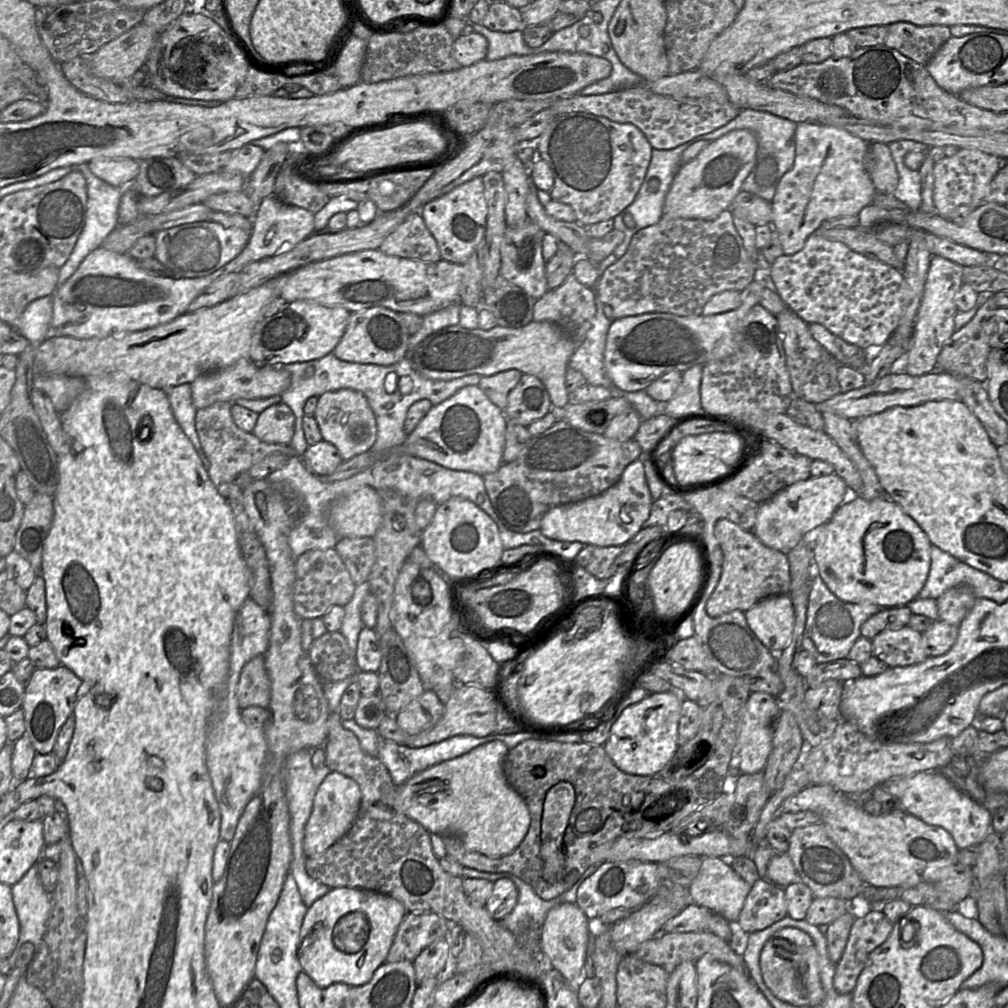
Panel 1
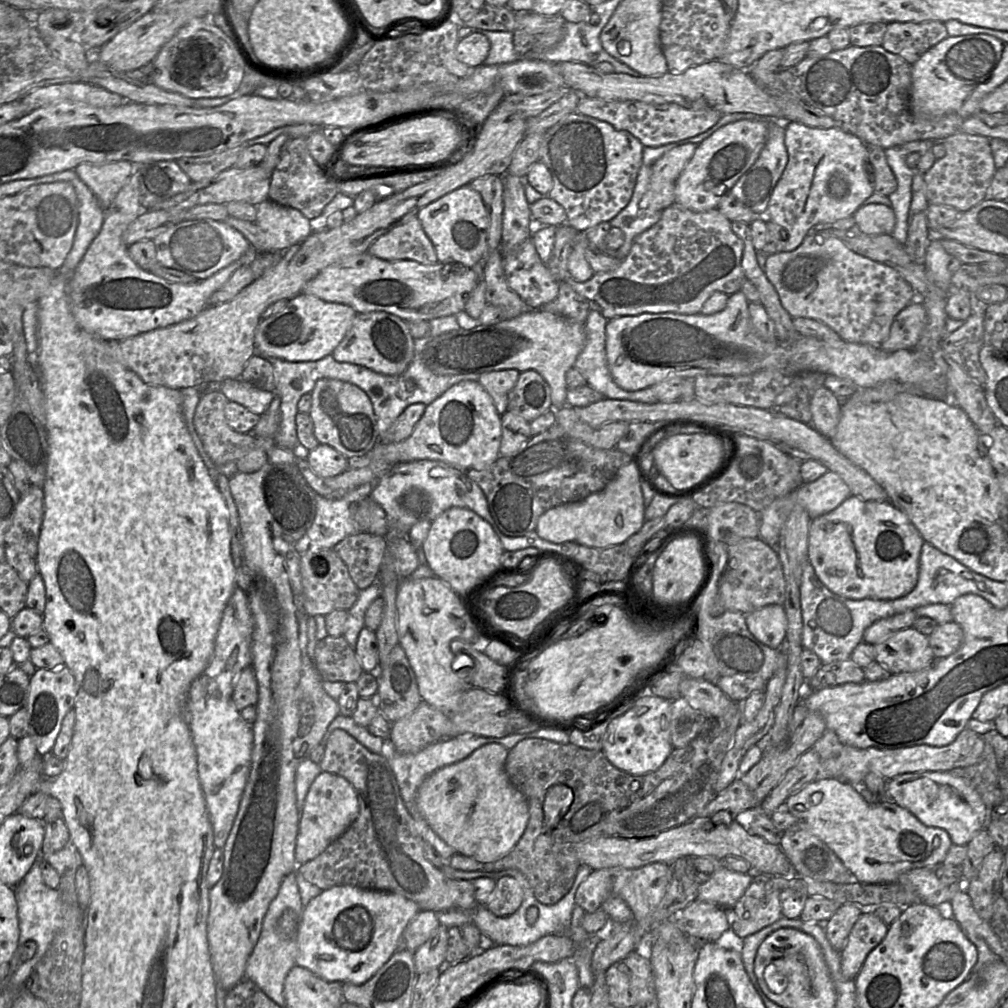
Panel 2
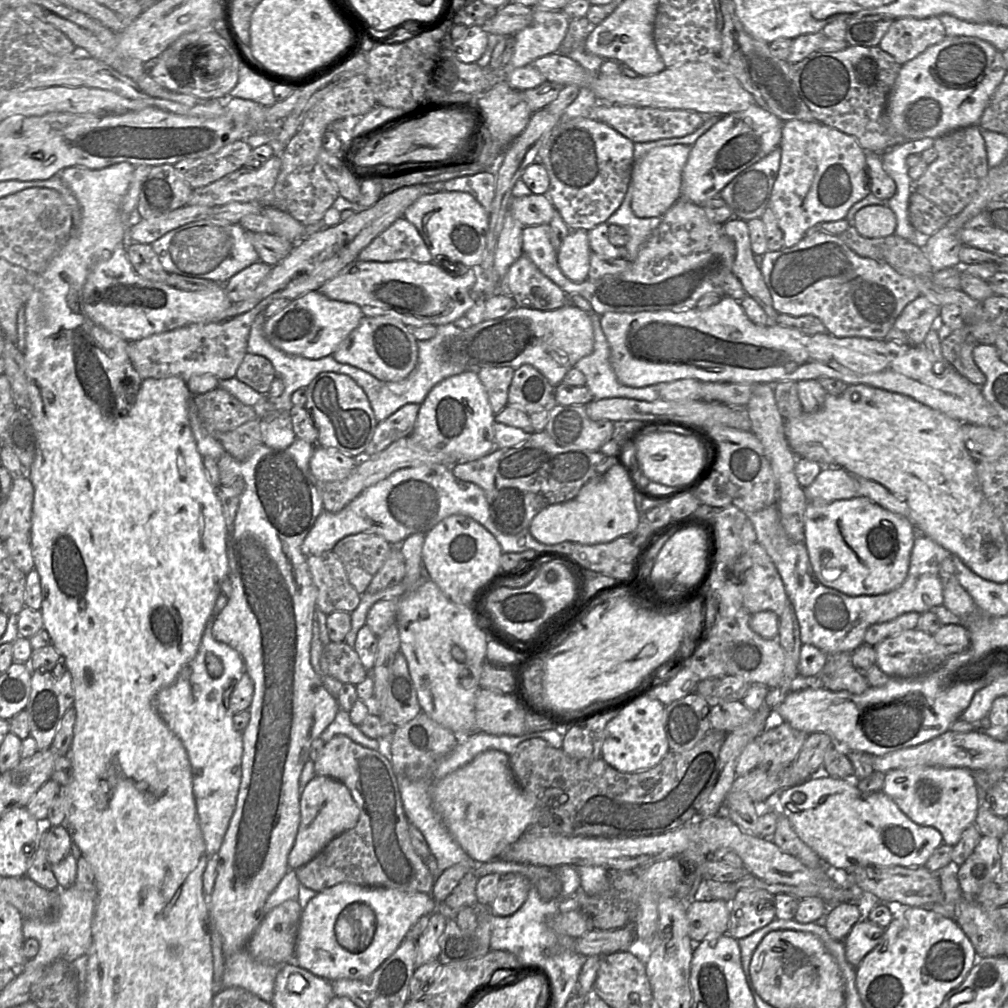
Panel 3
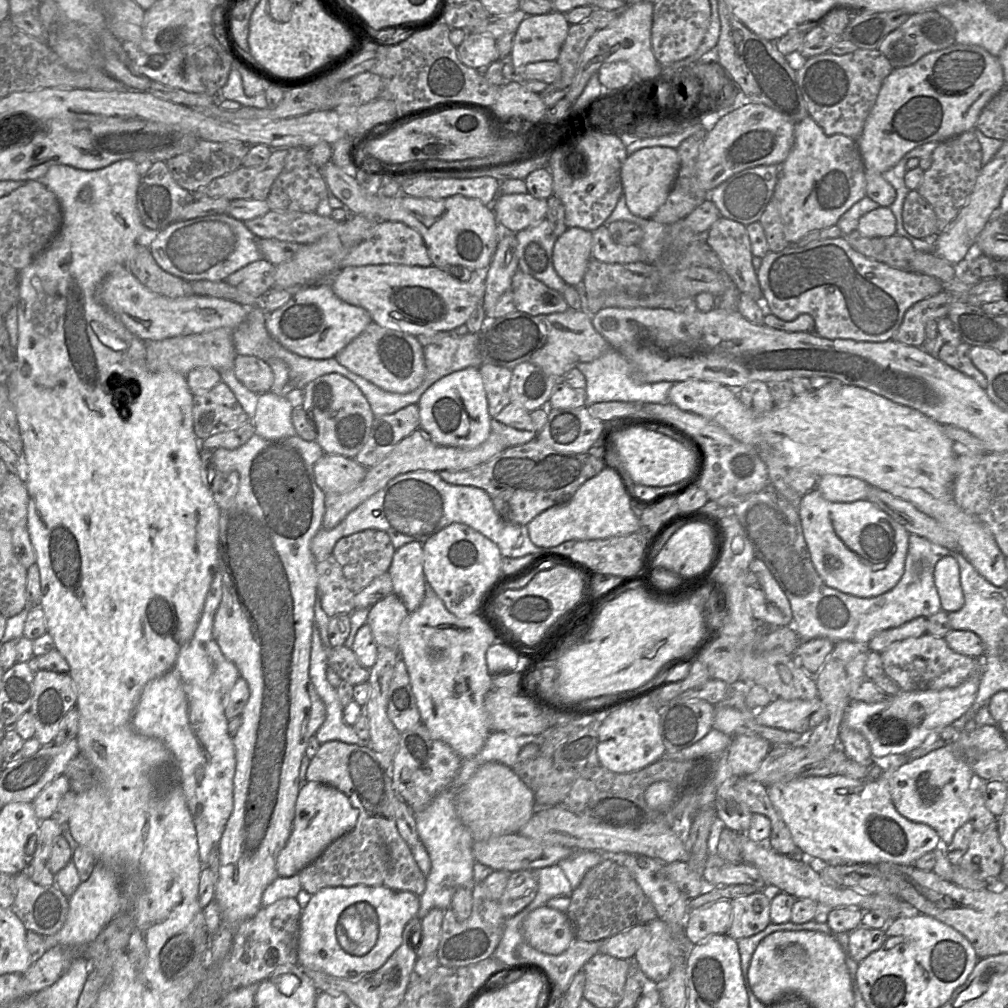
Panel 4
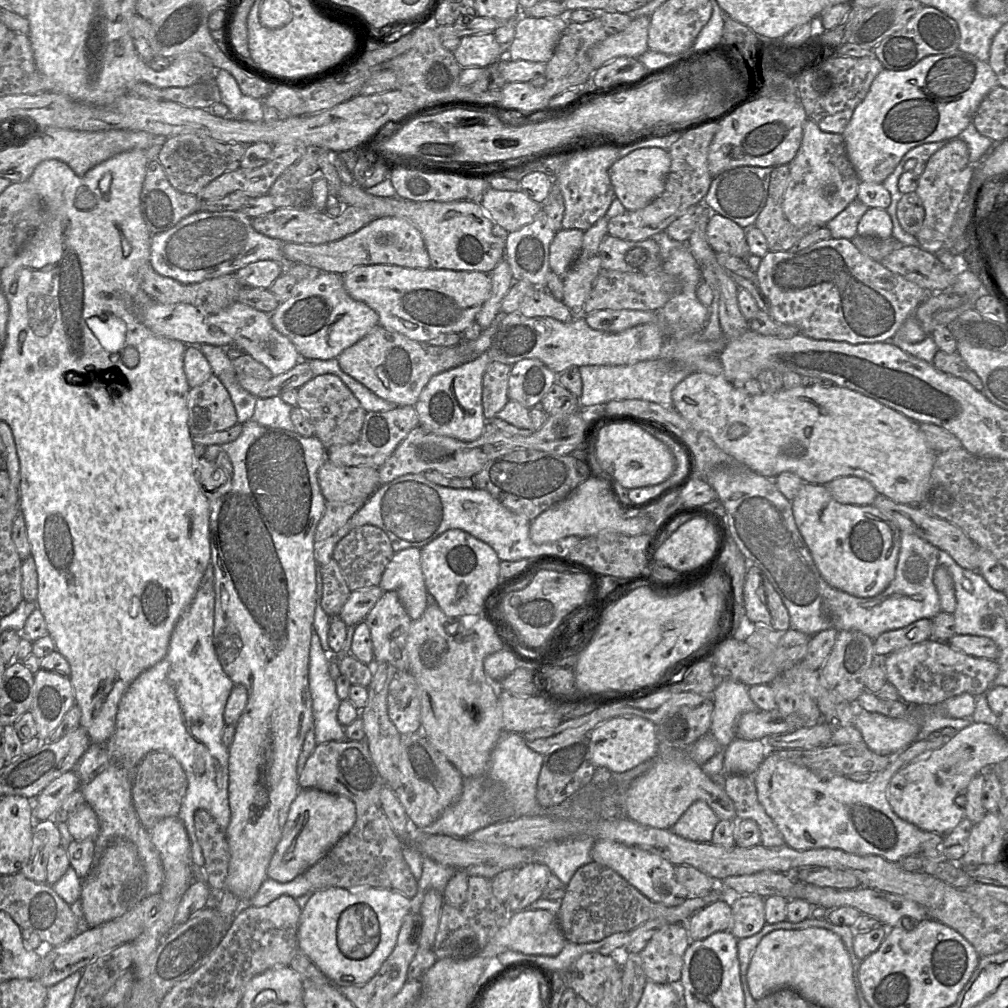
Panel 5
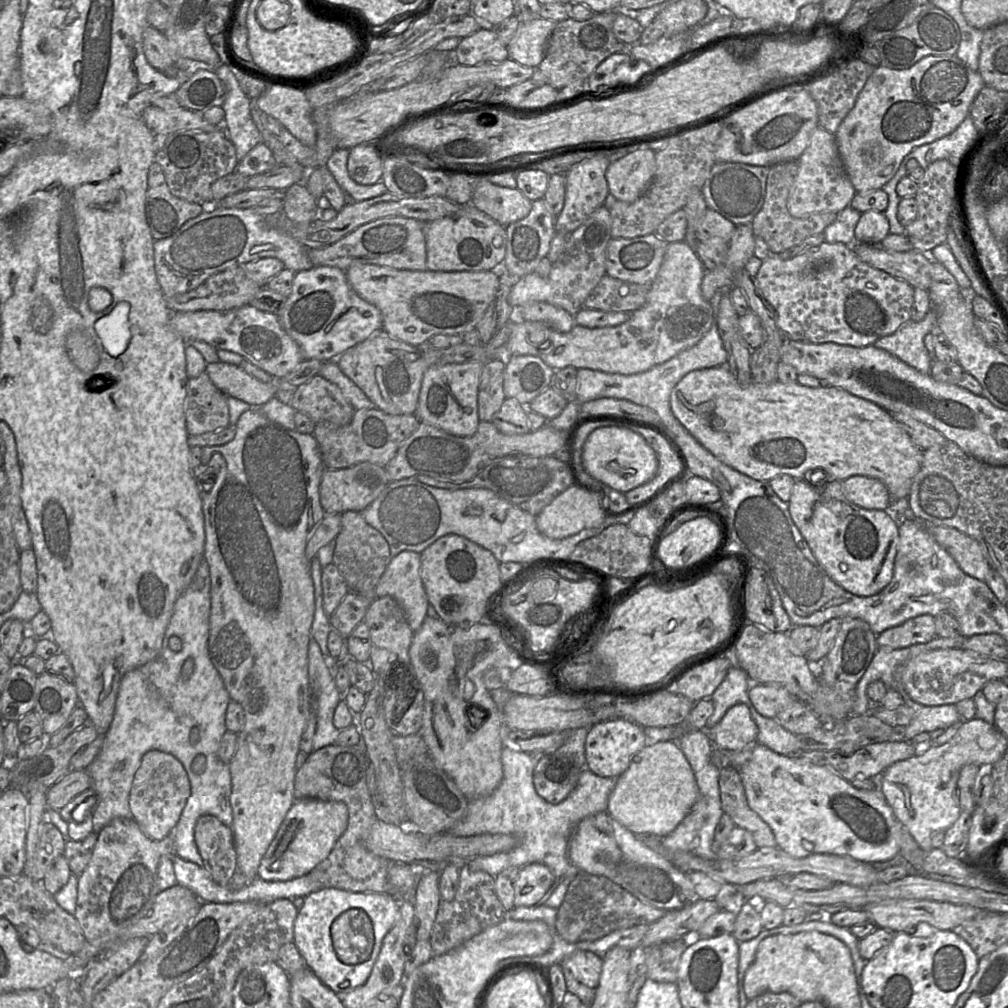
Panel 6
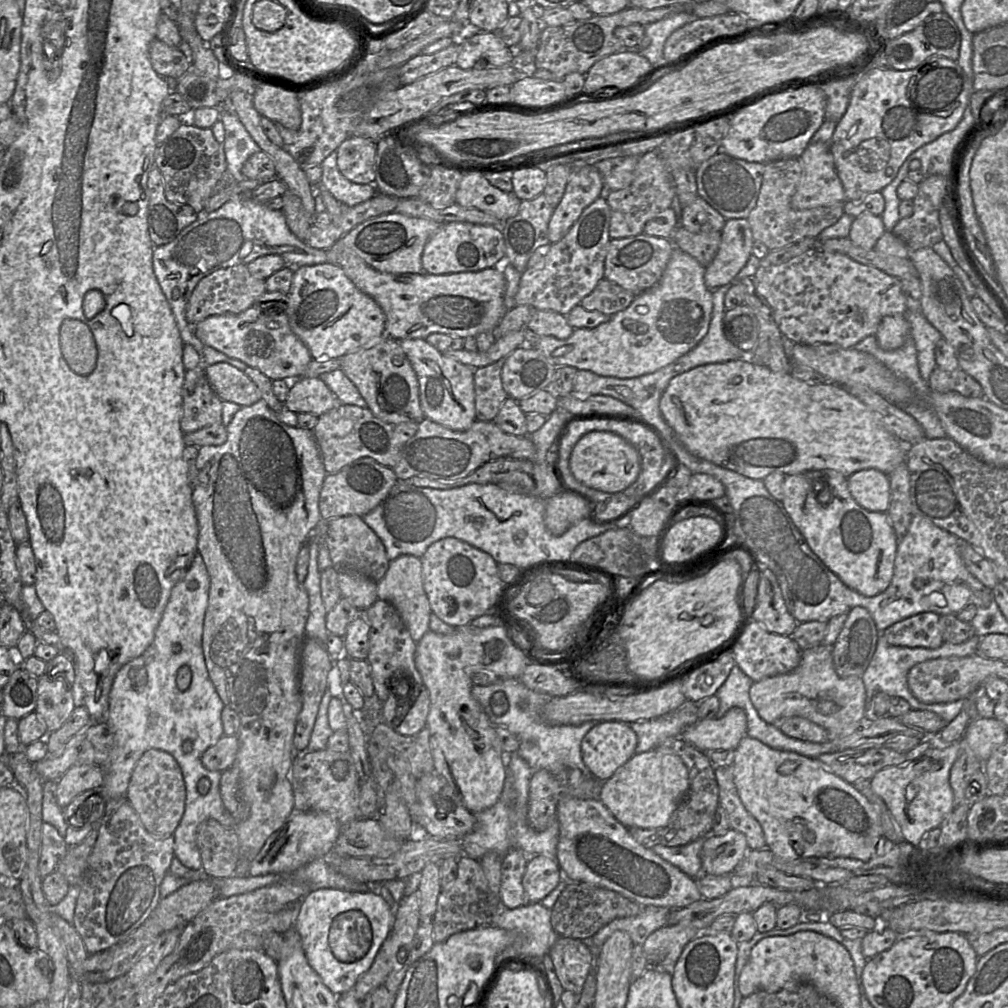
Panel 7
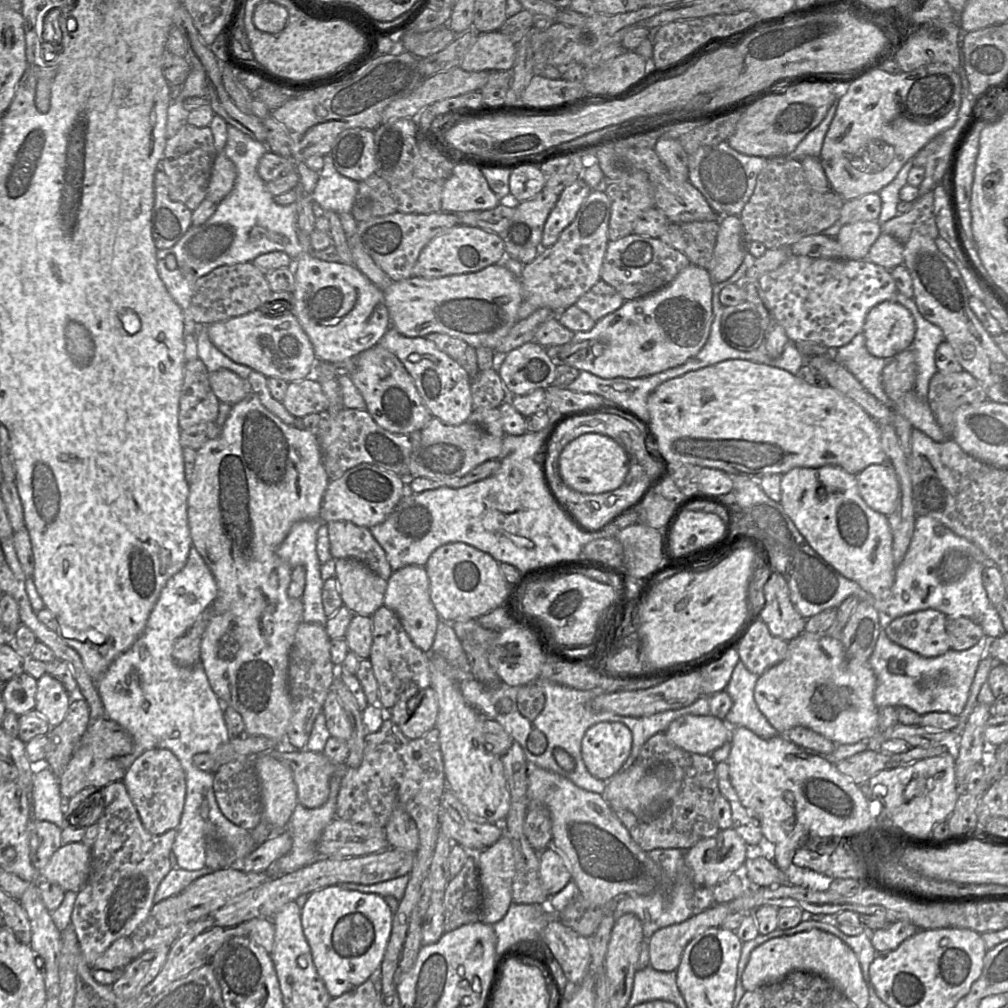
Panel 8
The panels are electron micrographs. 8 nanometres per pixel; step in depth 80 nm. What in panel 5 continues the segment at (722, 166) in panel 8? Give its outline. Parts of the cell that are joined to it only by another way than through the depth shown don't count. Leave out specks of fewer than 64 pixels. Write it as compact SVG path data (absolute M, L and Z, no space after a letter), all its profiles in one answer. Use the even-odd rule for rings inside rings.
M740 166L713 177L703 203L713 213L731 219L742 228L750 228L768 196L768 186L773 167Z

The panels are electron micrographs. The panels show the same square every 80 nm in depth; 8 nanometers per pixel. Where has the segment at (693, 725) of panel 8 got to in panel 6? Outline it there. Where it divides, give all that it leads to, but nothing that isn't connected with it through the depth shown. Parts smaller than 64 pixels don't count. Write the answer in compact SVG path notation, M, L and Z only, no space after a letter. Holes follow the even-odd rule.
M736 704L706 732L714 748L740 751L756 742L758 728L749 708L745 704Z

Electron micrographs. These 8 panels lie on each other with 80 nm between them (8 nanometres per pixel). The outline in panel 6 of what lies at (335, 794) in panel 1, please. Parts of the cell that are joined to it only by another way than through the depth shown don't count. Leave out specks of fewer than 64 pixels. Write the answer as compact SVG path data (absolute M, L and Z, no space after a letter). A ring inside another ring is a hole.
M295 801L261 860L257 877L265 881L288 881L310 873L328 857L347 825L348 808L343 802Z

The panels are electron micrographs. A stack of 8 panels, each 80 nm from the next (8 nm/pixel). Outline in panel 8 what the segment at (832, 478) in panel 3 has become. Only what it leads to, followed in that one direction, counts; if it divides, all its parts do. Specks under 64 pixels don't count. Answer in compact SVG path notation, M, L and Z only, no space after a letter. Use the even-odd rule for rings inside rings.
M872 464L856 475L858 492L874 511L889 516L896 507L900 485L887 464Z

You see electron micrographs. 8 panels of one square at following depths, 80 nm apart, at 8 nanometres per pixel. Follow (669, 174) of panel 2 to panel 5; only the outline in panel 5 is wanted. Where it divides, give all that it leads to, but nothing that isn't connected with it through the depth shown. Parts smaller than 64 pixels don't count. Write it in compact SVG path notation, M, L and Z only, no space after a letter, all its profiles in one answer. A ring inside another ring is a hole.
M657 147L637 149L620 157L609 170L615 197L628 211L644 208L664 191L670 165L668 150Z

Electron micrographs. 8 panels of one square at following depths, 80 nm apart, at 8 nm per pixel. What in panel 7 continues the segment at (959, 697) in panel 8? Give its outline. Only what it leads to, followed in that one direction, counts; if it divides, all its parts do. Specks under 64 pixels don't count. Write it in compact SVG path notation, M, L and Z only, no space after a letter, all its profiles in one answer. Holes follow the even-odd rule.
M880 633L876 651L866 669L862 675L862 680L866 690L867 706L868 702L871 702L872 697L878 692L884 692L890 697L901 697L906 700L911 709L931 711L940 716L947 724L950 723L962 710L965 700L960 699L950 703L937 703L937 704L925 704L918 701L911 693L907 676L909 670L916 664L924 662L926 660L936 659L936 658L947 658L951 656L956 657L966 657L978 653L978 645L980 642L979 636L973 636L971 639L967 640L961 644L951 644L944 642L939 648L929 649L924 647L900 647L890 645L882 633Z

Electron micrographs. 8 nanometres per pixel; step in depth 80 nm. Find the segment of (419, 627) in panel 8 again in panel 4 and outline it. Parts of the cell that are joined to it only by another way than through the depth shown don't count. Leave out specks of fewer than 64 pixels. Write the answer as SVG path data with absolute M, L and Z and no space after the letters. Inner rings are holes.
M414 541L395 549L387 571L392 580L393 593L400 598L409 613L419 608L426 592L422 545Z

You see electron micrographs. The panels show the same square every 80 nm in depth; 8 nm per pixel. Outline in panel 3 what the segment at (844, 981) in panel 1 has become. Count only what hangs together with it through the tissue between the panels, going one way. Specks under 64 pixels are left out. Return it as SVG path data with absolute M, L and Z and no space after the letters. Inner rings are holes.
M867 919L859 920L843 940L846 961L857 968L862 959L881 942L884 931L884 928Z

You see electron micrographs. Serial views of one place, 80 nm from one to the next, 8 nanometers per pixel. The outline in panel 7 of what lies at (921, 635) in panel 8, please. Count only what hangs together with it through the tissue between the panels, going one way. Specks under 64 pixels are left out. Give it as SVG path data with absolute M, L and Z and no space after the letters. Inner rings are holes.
M934 612L919 613L891 625L882 635L892 646L936 649L944 643L939 618Z

